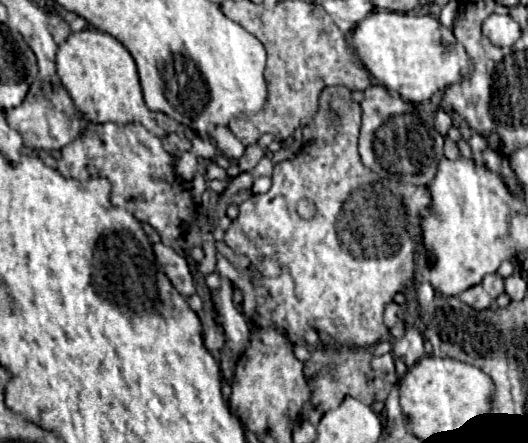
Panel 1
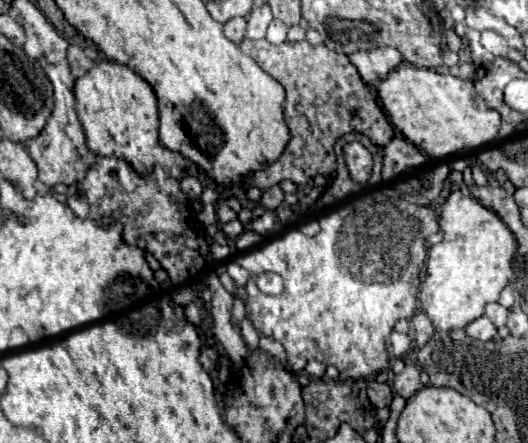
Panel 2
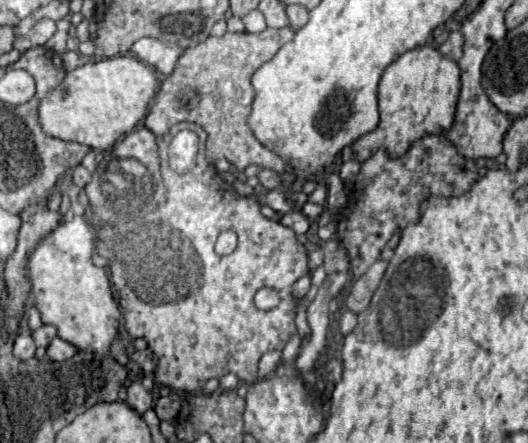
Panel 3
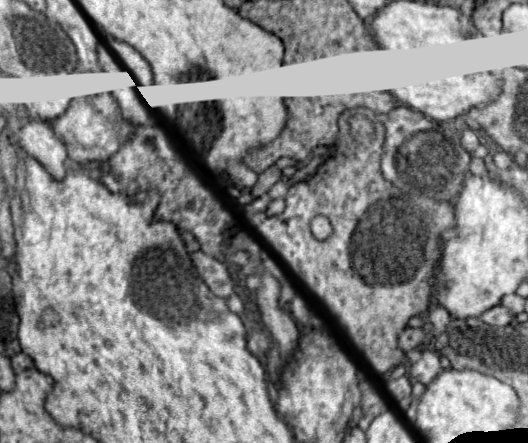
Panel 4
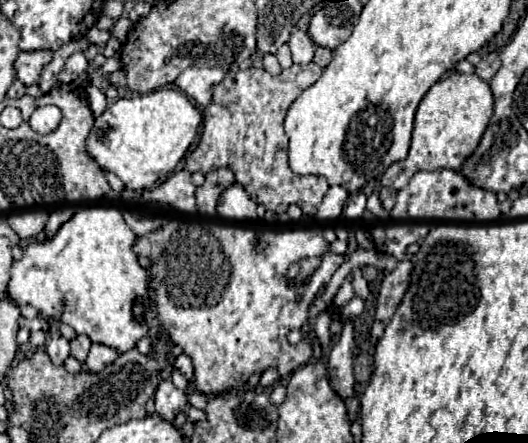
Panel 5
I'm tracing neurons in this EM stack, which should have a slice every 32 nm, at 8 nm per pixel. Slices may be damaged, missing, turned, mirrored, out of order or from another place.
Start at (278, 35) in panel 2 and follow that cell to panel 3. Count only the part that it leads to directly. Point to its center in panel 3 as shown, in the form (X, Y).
(253, 22)

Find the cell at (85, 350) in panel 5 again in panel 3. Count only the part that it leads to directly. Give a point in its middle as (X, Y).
(40, 338)

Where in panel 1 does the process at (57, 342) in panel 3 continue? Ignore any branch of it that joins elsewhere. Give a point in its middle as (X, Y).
(476, 297)

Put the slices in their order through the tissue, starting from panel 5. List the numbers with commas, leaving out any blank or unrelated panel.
5, 1, 4, 2, 3

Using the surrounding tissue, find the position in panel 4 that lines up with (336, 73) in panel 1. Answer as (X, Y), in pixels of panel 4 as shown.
(358, 98)

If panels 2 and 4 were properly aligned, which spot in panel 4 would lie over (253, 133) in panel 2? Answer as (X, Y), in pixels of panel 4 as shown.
(251, 116)

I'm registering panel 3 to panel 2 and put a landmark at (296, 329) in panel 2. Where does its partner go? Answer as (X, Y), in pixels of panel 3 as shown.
(245, 342)

